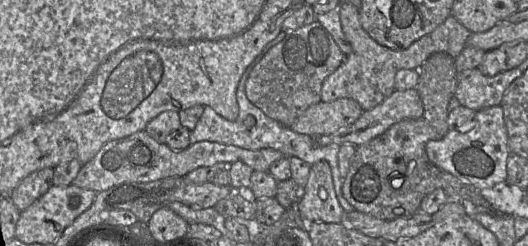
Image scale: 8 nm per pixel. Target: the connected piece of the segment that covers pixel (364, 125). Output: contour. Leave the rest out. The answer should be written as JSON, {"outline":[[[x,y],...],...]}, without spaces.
{"outline":[[[417,88],[394,90],[382,103],[370,110],[364,110],[351,125],[339,131],[316,138],[319,145],[352,143],[363,145],[384,133],[397,122],[422,116],[423,103]]]}

